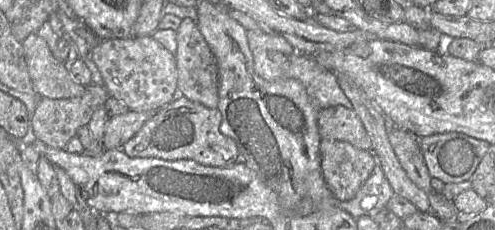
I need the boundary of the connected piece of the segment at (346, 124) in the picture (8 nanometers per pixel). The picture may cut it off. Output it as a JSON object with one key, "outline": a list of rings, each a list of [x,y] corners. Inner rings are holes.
{"outline":[[[340,105],[321,109],[318,129],[321,139],[345,141],[356,148],[371,150],[371,140],[354,109]]]}

